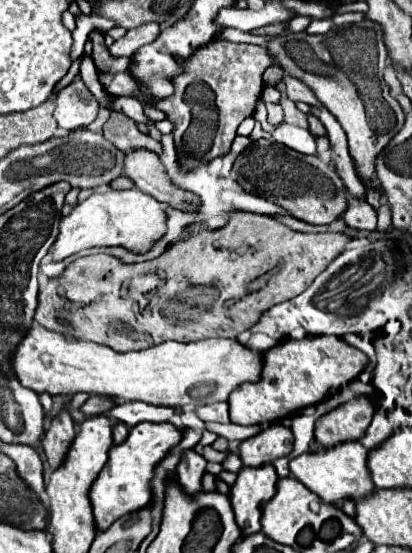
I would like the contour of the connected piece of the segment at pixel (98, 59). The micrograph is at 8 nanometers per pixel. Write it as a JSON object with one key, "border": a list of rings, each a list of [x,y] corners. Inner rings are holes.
{"border":[[[93,30],[89,34],[89,40],[93,42],[93,60],[99,70],[103,72],[129,72],[133,63],[131,57],[113,58],[103,42],[103,34],[99,30]]]}

